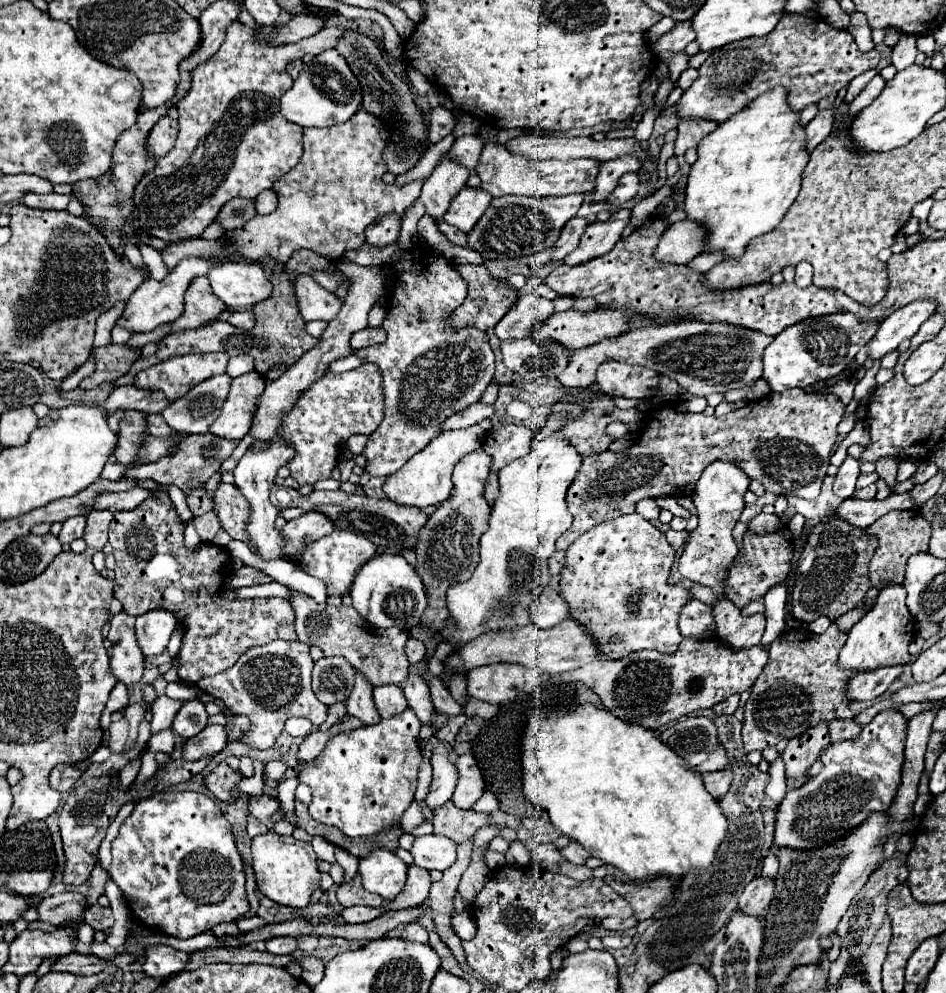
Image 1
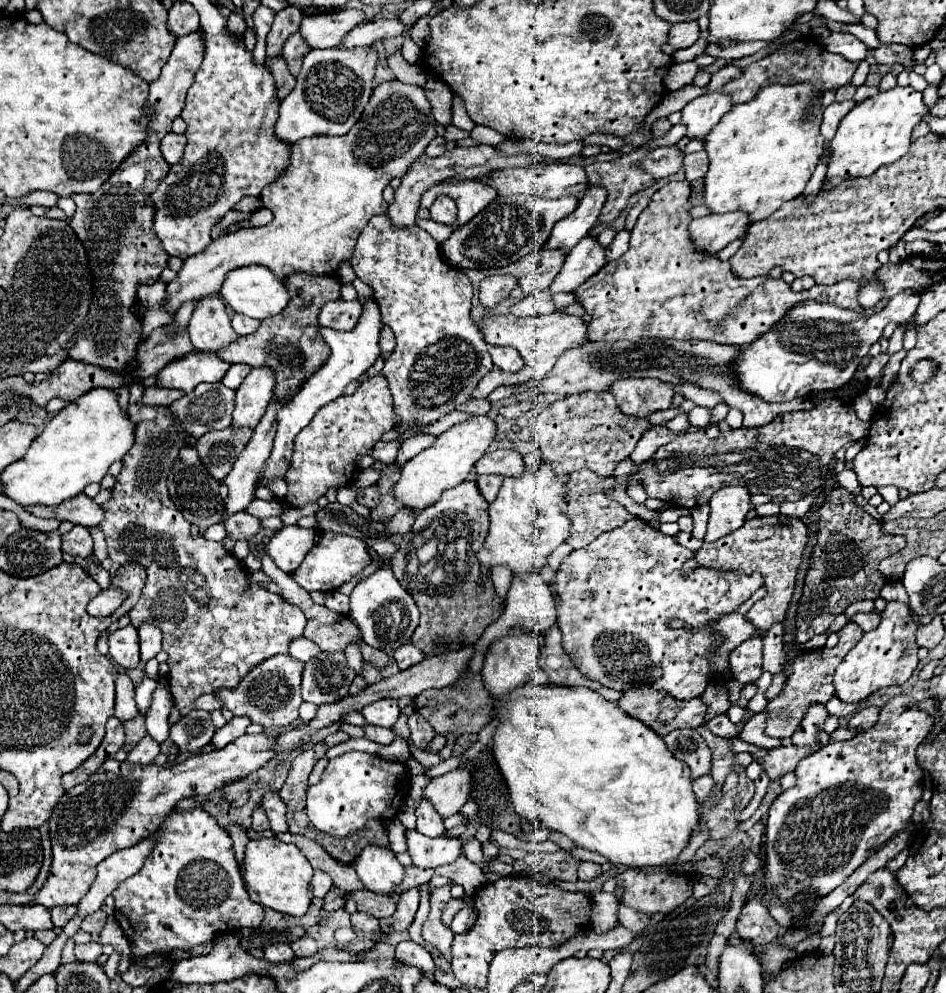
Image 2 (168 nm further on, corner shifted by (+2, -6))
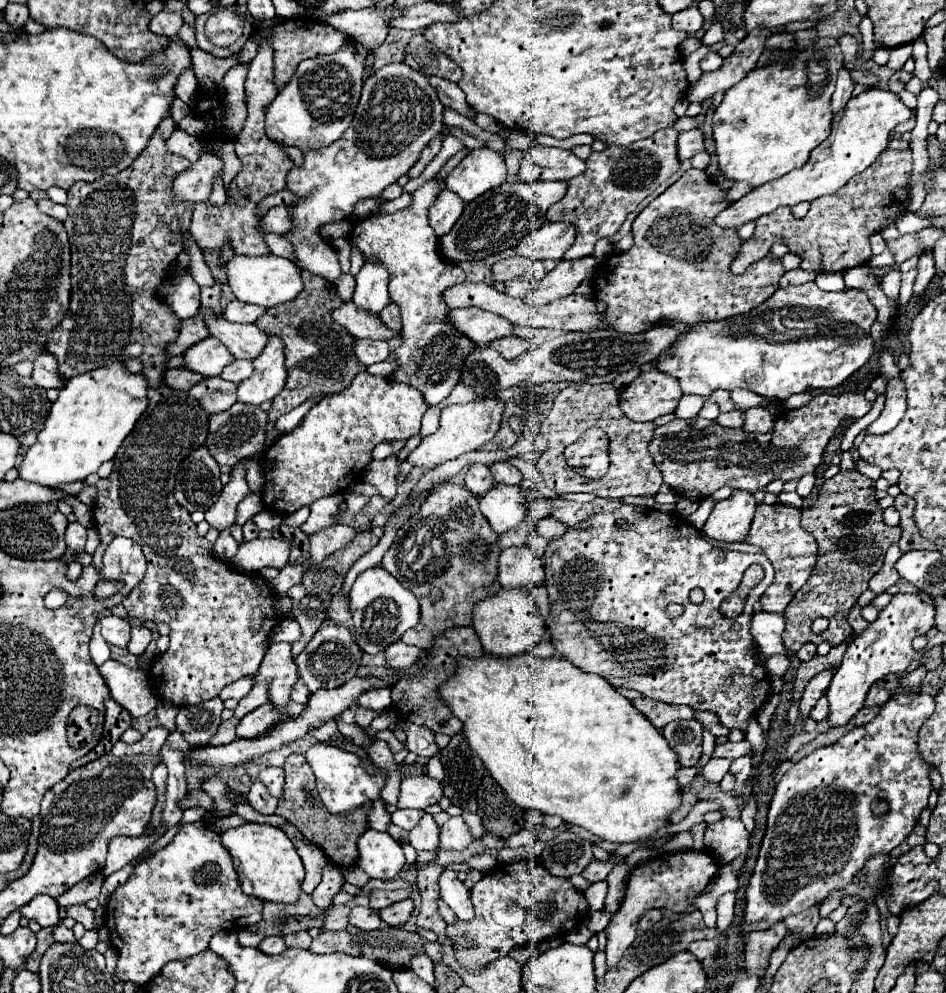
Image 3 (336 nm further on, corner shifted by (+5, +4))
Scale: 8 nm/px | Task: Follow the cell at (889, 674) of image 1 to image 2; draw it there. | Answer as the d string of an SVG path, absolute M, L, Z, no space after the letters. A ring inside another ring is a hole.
M832 697L828 703L826 703L826 711L828 715L834 715L834 717L846 717L846 715L854 715L858 709L858 705L852 705L852 703L842 703L840 699Z

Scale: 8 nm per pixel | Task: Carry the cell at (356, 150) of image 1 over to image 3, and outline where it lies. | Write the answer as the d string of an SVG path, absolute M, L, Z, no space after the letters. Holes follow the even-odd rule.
M407 63L385 65L365 81L355 119L351 121L351 127L343 133L343 137L335 141L335 145L303 153L303 165L293 167L287 173L285 189L295 193L299 201L287 207L291 215L291 231L283 233L283 237L293 245L295 261L301 265L301 269L307 269L327 281L335 281L341 275L337 255L331 249L329 241L323 237L321 229L329 223L337 223L351 217L357 201L379 197L387 185L395 183L403 173L407 173L415 165L423 147L431 141L431 137L441 133L441 127L443 127L443 105L437 99L435 89L427 83L427 79L421 73L413 71Z

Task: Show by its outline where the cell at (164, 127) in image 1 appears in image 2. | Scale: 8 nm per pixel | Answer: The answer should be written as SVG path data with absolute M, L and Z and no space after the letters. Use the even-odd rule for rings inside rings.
M170 133L162 139L162 155L164 159L174 165L178 163L178 159L182 159L184 155L184 147L186 147L186 137L184 135L176 135L176 133Z

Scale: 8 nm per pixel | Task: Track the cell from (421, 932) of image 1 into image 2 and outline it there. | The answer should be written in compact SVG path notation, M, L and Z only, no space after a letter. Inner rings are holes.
M402 941L396 945L396 959L402 963L408 963L416 969L420 969L426 977L434 973L434 961L432 955L414 941Z

